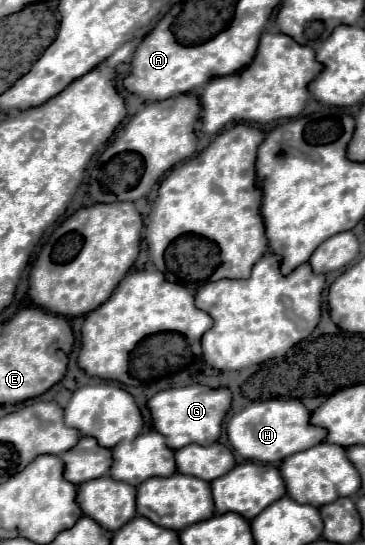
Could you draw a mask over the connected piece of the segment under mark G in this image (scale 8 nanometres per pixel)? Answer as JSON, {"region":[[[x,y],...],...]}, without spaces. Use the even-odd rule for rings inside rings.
{"region":[[[205,385],[165,389],[149,399],[149,409],[153,413],[155,429],[167,437],[167,445],[171,449],[181,449],[189,443],[213,445],[219,439],[223,419],[231,409],[231,391],[227,387],[211,389]]]}

